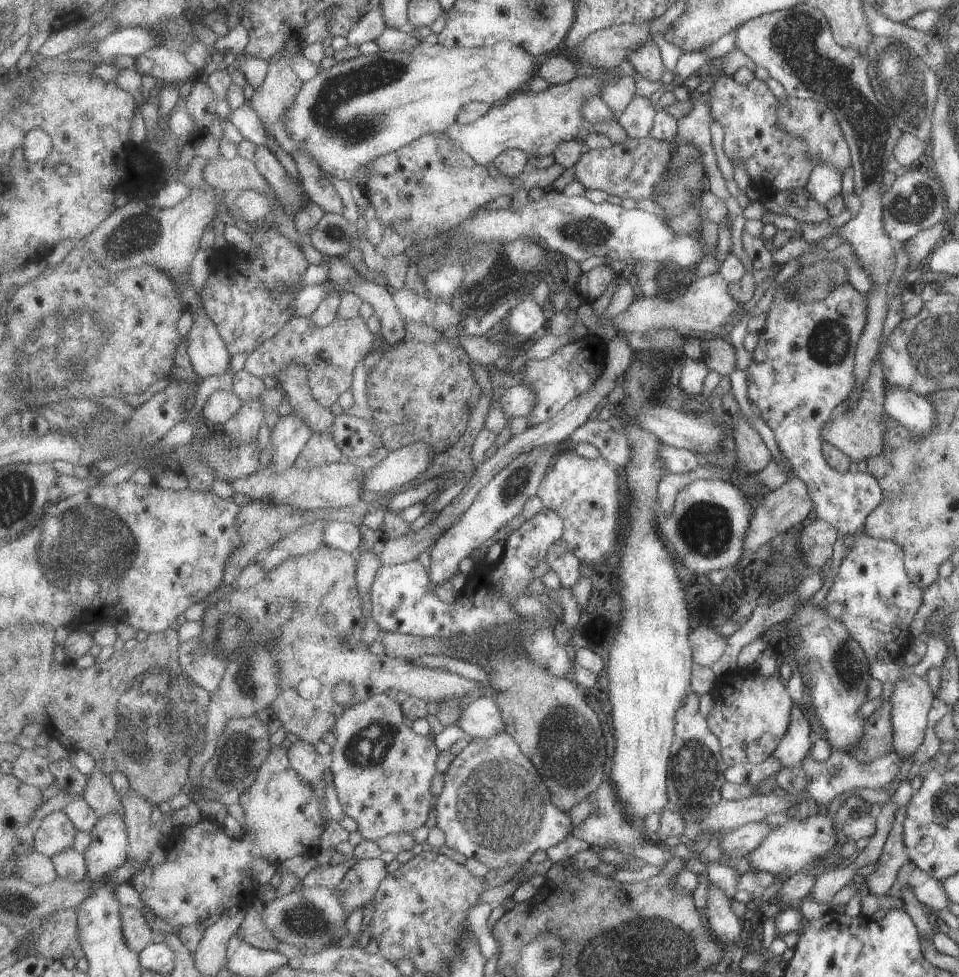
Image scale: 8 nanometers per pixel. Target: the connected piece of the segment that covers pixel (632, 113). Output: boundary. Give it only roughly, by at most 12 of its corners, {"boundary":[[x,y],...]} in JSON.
{"boundary":[[636,95],[619,121],[632,139],[651,136],[659,108]]}

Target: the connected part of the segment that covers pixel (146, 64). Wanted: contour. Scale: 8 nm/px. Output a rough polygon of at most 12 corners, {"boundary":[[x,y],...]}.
{"boundary":[[158,45],[136,59],[140,75],[181,85],[198,67],[187,53]]}

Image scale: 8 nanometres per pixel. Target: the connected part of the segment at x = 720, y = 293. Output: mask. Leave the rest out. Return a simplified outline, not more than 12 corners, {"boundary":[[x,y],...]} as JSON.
{"boundary":[[716,272],[673,301],[634,301],[617,330],[712,335],[741,307]]}

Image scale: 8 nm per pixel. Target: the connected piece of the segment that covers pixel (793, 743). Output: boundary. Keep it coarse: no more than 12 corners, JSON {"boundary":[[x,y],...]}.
{"boundary":[[795,704],[790,728],[772,756],[801,764],[813,746],[809,718]]}

